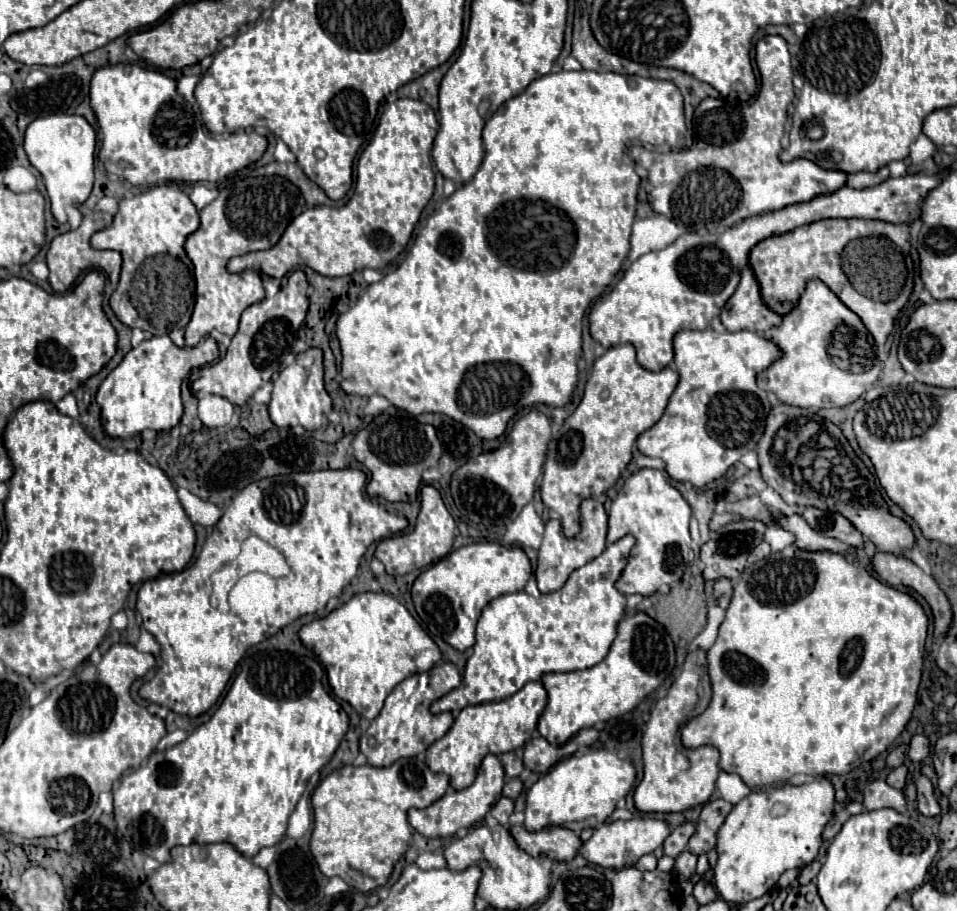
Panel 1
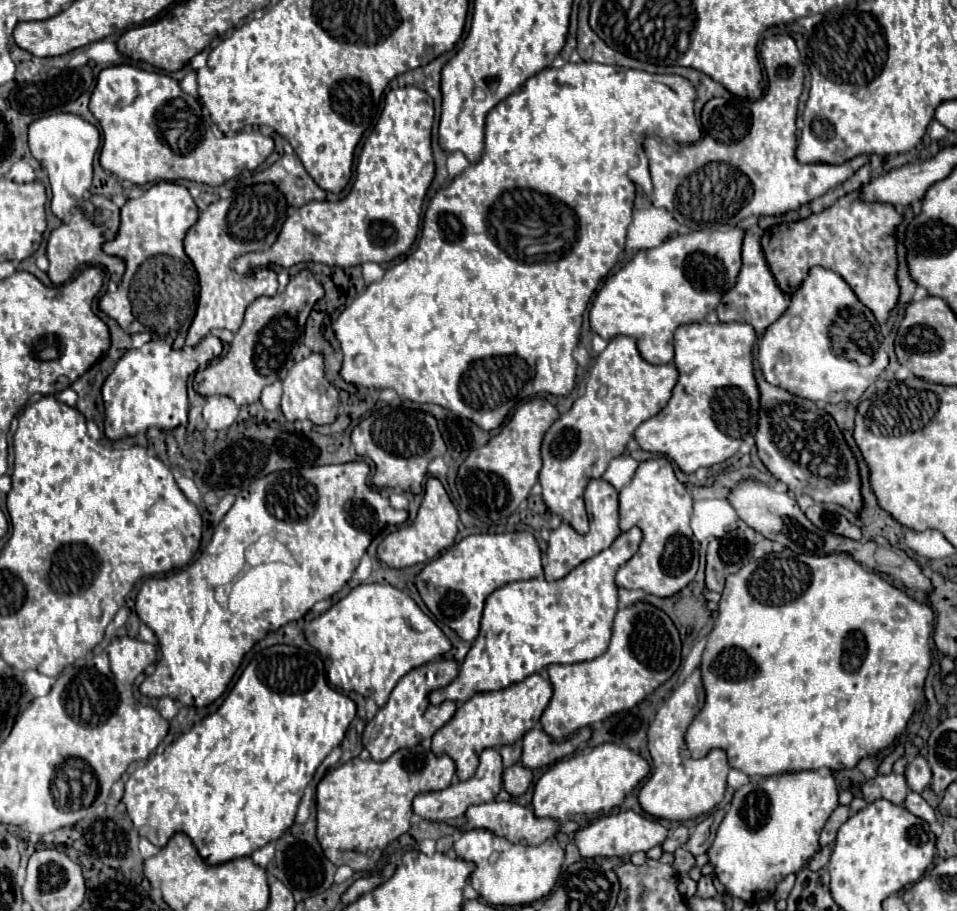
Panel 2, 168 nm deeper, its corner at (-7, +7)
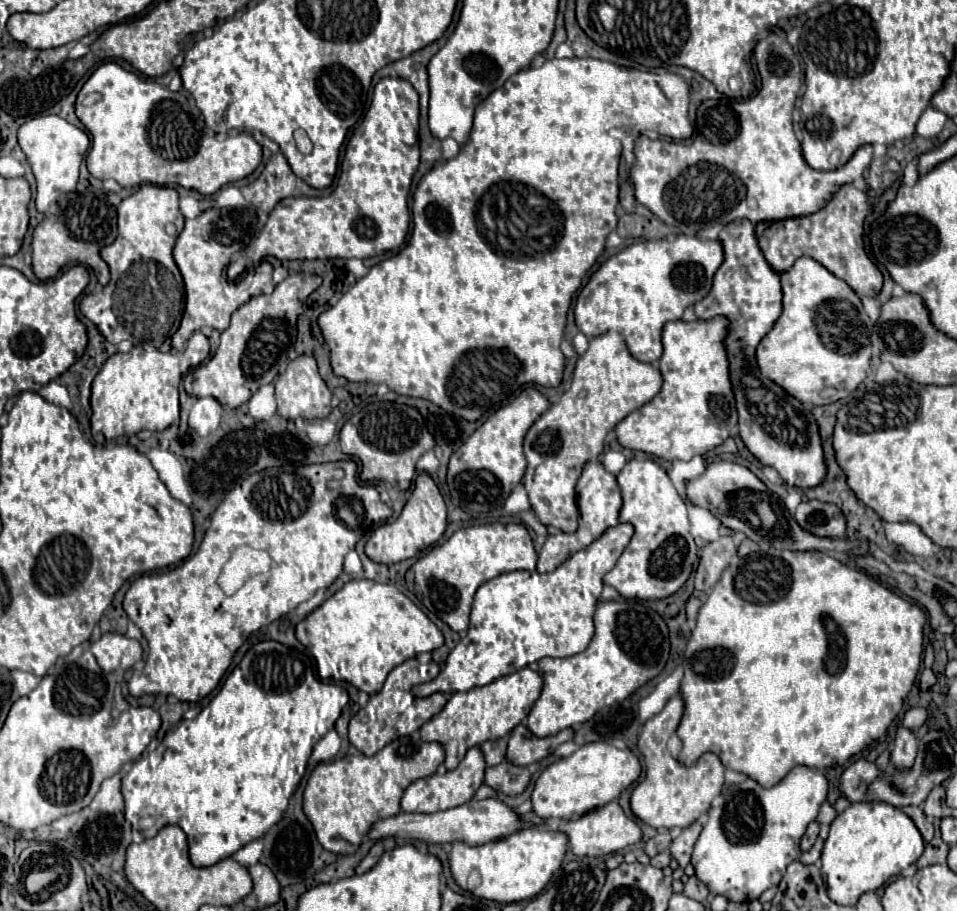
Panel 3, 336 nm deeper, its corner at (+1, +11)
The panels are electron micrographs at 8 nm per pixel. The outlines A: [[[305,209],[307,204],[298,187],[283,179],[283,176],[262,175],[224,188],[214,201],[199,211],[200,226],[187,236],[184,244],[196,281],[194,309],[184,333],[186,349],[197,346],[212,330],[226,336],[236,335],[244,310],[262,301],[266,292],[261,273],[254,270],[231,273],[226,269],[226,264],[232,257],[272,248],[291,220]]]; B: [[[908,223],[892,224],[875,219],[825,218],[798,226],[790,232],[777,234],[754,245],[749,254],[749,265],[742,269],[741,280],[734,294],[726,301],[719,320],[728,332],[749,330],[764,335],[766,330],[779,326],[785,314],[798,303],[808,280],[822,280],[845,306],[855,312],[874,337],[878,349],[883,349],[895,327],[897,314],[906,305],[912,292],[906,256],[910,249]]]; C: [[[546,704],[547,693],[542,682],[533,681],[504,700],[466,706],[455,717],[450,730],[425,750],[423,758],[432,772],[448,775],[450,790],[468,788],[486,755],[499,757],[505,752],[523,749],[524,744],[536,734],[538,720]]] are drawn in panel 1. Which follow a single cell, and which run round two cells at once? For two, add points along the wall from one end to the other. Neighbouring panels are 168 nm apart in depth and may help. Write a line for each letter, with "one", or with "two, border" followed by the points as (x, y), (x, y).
A: one
B: two, border (749, 264), (759, 284), (760, 295), (763, 301), (773, 311), (783, 316)
C: one

